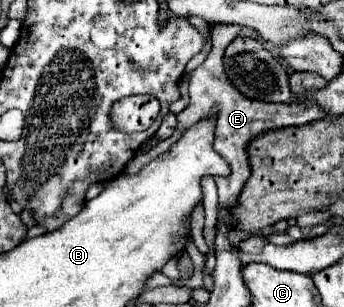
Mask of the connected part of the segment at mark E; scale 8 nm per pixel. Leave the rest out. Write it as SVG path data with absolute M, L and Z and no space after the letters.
M217 26L211 32L211 50L205 58L205 62L201 66L197 66L191 76L189 76L189 96L191 96L191 104L177 114L179 124L183 124L185 130L189 130L197 120L209 118L211 112L217 108L217 116L215 116L215 142L213 148L219 156L223 156L231 168L229 176L215 176L217 188L219 188L219 206L221 208L229 208L237 202L237 196L245 184L245 180L249 178L249 160L245 156L245 144L249 144L249 140L253 140L255 136L259 136L261 132L267 130L275 130L275 128L285 128L285 126L303 126L309 122L315 122L319 118L325 116L325 112L319 112L321 108L317 108L315 104L305 104L305 102L291 102L291 104L269 104L269 102L259 102L259 100L251 100L241 96L241 92L237 92L231 84L229 78L225 76L223 70L223 52L227 48L227 44L239 34L241 28L237 26Z

